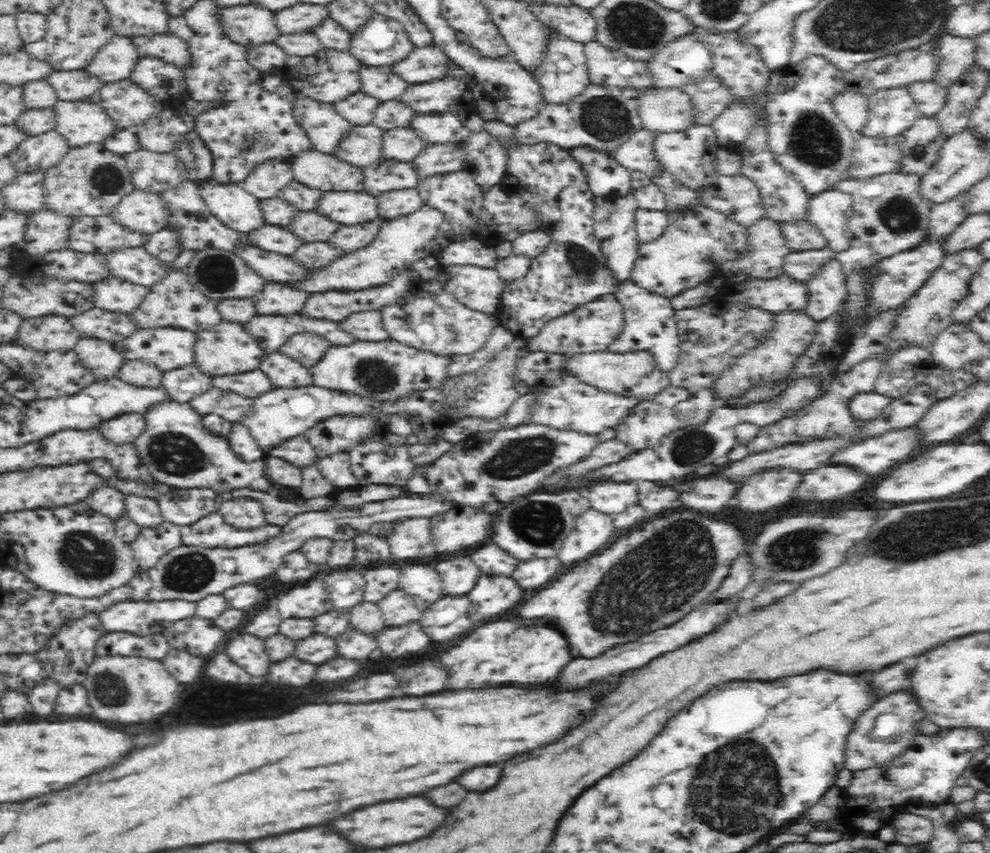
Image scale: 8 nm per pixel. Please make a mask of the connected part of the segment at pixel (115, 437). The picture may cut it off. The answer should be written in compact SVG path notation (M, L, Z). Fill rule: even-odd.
M126 413L98 426L106 439L114 443L134 443L146 430L146 417L140 413Z

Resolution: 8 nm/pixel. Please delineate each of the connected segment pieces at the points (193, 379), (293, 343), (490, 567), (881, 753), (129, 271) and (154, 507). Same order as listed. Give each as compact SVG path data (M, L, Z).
M192 363L164 371L161 384L168 389L172 400L189 403L213 387L213 377Z
M304 333L290 338L280 351L310 368L316 366L324 358L324 354L330 346L330 342L323 336Z
M488 541L490 546L478 548L474 554L470 554L470 558L479 568L481 574L488 576L510 576L516 568L516 558L511 554L504 552L498 545Z
M896 692L880 702L874 702L862 716L856 718L850 734L846 736L844 748L846 768L857 771L889 763L902 750L907 749L913 736L918 733L918 723L925 716L906 692Z
M144 247L116 250L106 254L108 266L114 277L152 287L173 272L172 263L162 263L160 258L148 253Z
M127 494L124 499L124 515L141 527L154 528L164 522L158 506L155 498Z

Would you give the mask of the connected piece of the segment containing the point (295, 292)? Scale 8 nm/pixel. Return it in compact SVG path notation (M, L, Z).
M267 282L252 301L256 303L259 315L288 316L302 313L311 296L310 291L290 283Z

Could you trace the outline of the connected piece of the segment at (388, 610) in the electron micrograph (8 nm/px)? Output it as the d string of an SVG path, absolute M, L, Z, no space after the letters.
M400 588L390 592L384 600L377 602L377 605L380 607L384 622L388 627L416 622L422 614L422 610L418 608L414 598Z

